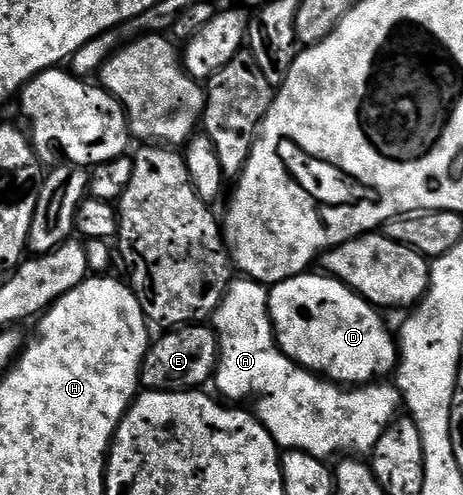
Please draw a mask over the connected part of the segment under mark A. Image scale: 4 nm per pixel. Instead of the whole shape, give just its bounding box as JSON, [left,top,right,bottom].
[212,276,403,460]

